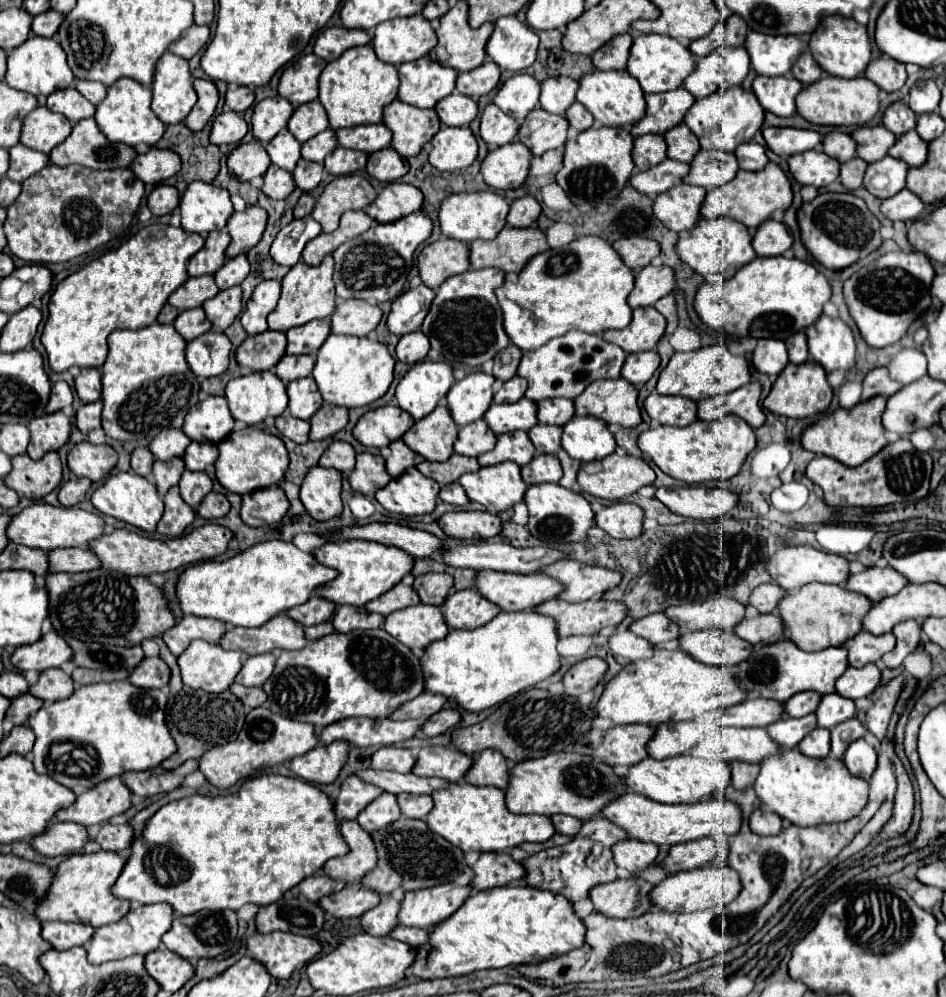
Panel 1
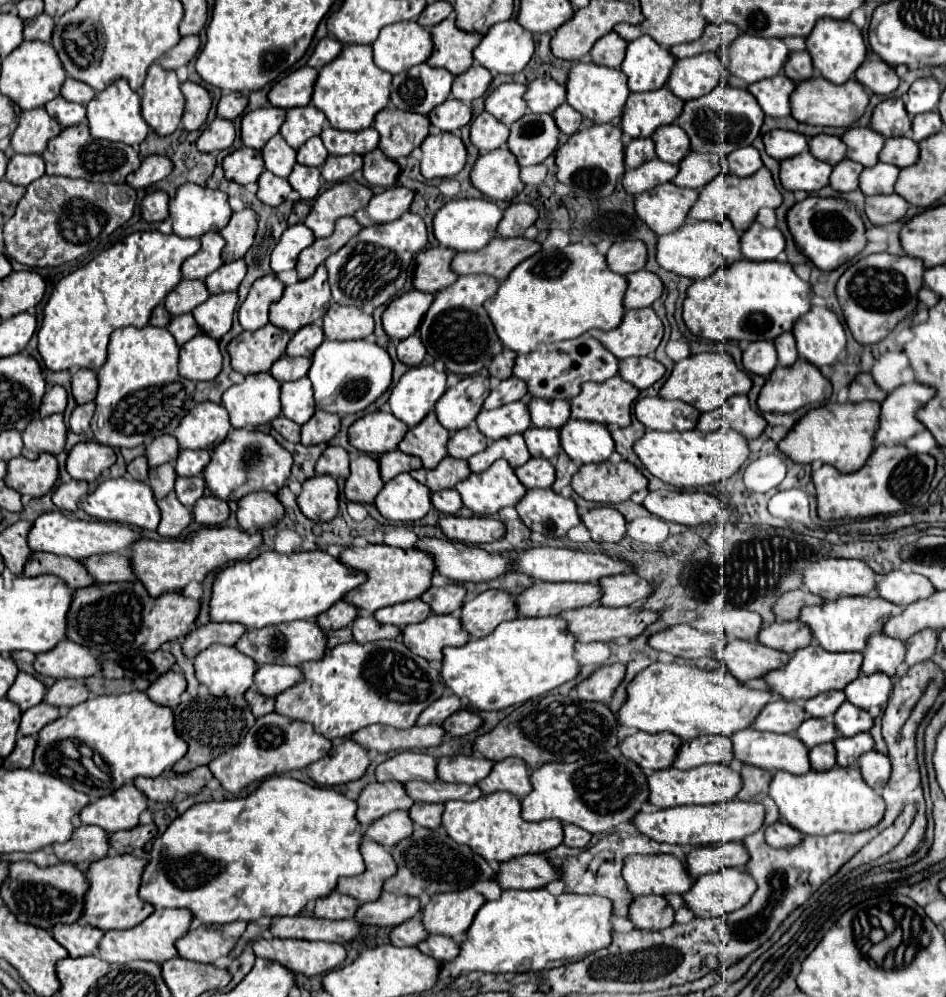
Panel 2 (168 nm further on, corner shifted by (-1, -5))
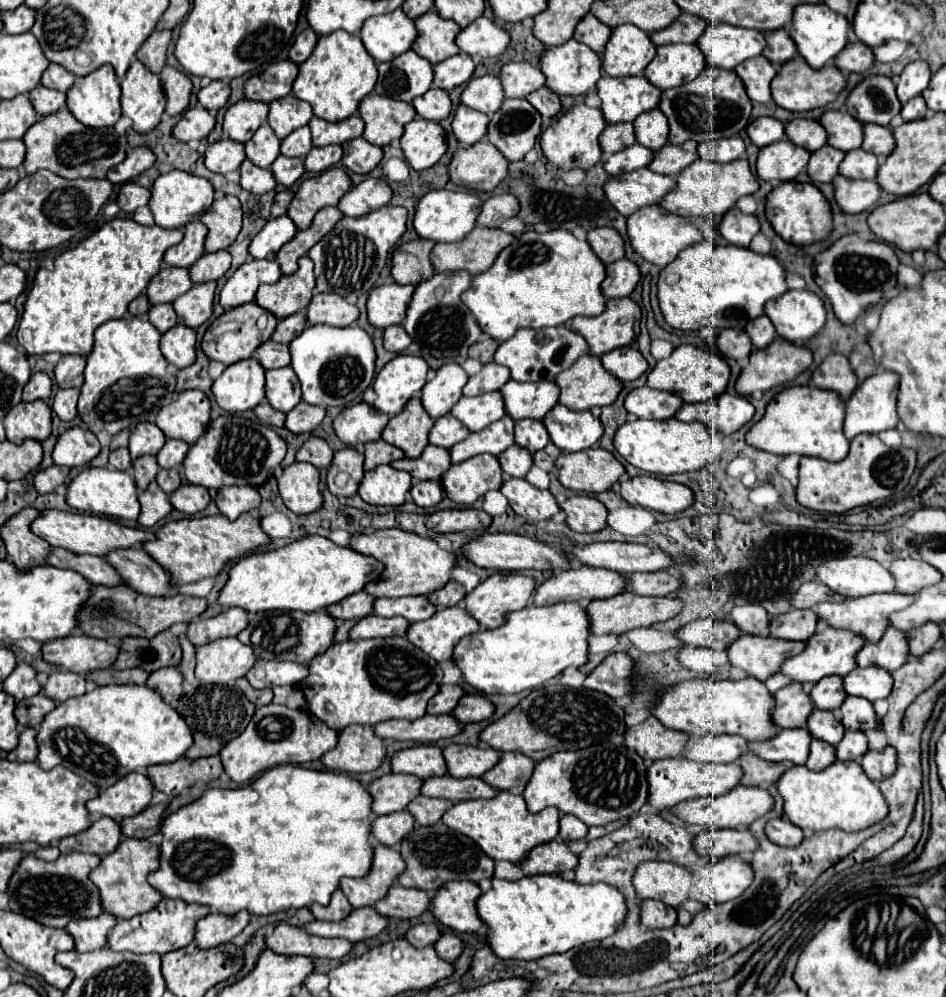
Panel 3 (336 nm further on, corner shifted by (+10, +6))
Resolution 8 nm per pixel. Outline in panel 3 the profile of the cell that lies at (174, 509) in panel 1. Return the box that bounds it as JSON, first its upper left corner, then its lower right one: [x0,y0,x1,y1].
[139,481,173,527]

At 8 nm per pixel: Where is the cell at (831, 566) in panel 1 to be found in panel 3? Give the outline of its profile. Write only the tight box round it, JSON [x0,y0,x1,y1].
[817,557,893,597]

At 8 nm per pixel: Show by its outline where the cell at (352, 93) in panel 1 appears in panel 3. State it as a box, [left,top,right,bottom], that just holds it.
[293,31,377,121]

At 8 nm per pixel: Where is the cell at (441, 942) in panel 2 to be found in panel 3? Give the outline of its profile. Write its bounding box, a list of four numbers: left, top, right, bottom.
[435,933,463,961]

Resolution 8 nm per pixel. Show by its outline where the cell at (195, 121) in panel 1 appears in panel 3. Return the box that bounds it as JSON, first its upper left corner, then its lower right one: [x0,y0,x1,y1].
[161,67,193,117]

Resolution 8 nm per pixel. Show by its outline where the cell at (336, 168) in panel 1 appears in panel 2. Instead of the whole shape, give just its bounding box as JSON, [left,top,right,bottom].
[322,154,362,182]

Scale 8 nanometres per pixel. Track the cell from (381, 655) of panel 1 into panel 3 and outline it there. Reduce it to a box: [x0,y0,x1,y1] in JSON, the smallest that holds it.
[297,637,443,731]

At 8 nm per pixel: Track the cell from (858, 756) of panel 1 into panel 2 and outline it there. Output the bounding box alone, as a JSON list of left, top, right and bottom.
[858,750,892,792]

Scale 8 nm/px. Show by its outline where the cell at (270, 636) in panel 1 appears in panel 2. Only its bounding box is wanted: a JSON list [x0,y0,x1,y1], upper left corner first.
[238,620,328,666]

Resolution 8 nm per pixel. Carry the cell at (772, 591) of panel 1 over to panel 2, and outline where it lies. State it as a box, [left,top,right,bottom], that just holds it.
[774,590,824,620]

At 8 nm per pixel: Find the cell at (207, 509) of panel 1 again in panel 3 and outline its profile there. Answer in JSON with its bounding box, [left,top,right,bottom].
[169,483,211,515]

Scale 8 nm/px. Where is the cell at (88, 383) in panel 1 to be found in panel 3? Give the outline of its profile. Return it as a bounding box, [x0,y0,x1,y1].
[55,355,85,389]

